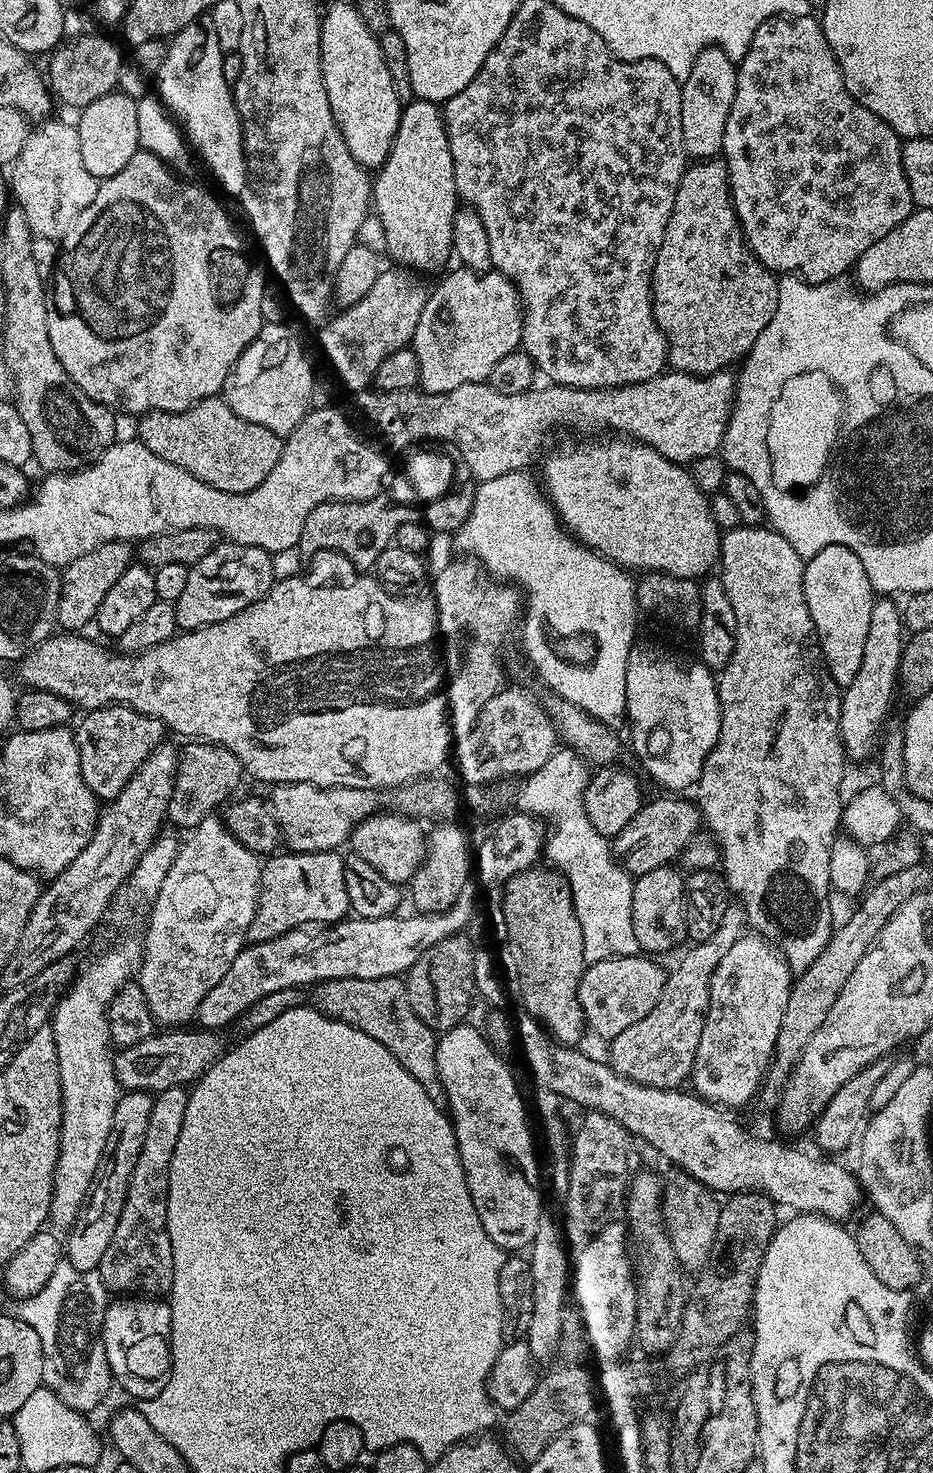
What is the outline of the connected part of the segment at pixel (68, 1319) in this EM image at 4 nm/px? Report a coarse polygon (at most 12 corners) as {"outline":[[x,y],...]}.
{"outline":[[59,1264],[21,1299],[43,1387],[76,1412],[114,1388],[99,1271]]}

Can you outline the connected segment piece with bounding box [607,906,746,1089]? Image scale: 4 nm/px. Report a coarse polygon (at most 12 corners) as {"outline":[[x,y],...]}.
{"outline":[[718,930],[667,973],[658,1006],[611,1040],[619,1076],[675,1089],[691,1077],[712,975],[745,932]]}

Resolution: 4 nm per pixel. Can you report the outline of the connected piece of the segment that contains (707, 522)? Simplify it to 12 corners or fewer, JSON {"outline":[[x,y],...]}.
{"outline":[[627,438],[560,448],[542,488],[618,568],[683,580],[722,533],[691,471]]}

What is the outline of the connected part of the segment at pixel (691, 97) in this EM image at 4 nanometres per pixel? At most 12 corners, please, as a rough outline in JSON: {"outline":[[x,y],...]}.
{"outline":[[703,48],[680,86],[684,150],[721,155],[737,61]]}

